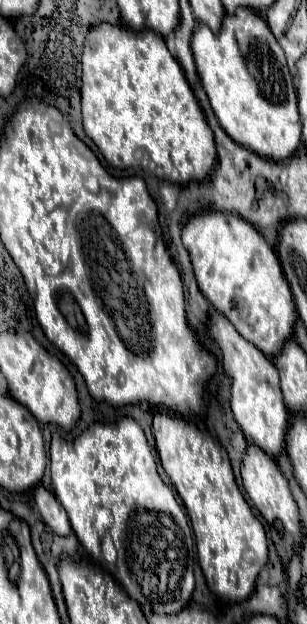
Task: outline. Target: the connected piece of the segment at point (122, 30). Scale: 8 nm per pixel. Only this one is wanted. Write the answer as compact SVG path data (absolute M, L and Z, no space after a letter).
M99 23L89 29L83 51L83 85L81 107L83 127L87 137L99 147L109 165L143 167L153 171L159 179L175 185L189 181L203 181L215 163L213 133L205 121L205 115L185 79L185 73L177 59L169 53L165 39L155 31L133 31L125 25Z

